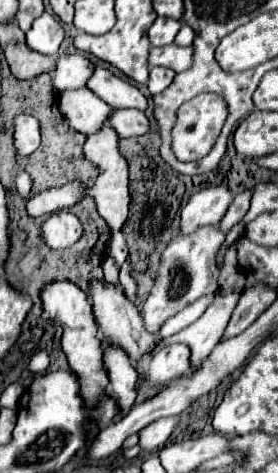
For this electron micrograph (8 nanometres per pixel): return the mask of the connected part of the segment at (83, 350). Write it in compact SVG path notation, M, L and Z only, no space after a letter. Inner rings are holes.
M69 280L49 282L41 288L41 306L43 306L45 316L63 328L63 340L65 340L63 352L67 354L67 360L69 360L69 366L73 368L73 372L81 378L81 394L83 394L85 402L89 406L97 404L97 400L105 392L105 386L109 384L109 380L103 370L101 340L97 338L97 324L93 320L91 304L89 304L85 292Z

